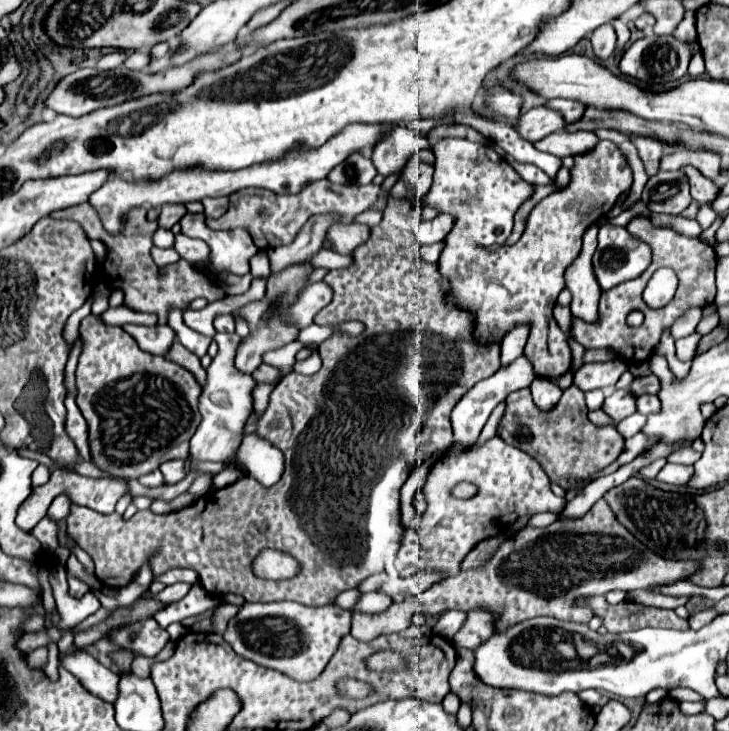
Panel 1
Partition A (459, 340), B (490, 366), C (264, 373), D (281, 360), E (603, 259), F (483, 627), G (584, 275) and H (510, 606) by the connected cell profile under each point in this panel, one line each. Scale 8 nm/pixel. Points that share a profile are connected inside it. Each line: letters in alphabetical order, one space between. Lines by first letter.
A B
C
D
E
F
G
H

